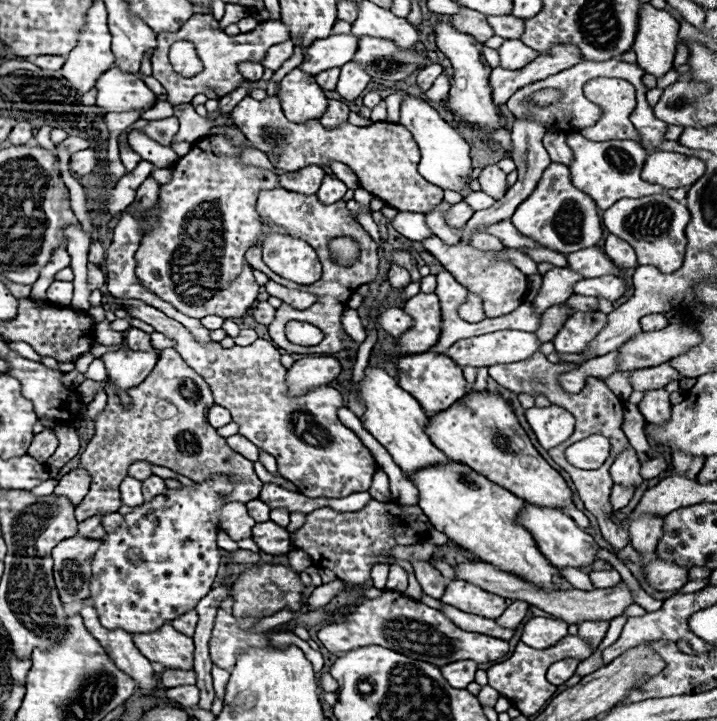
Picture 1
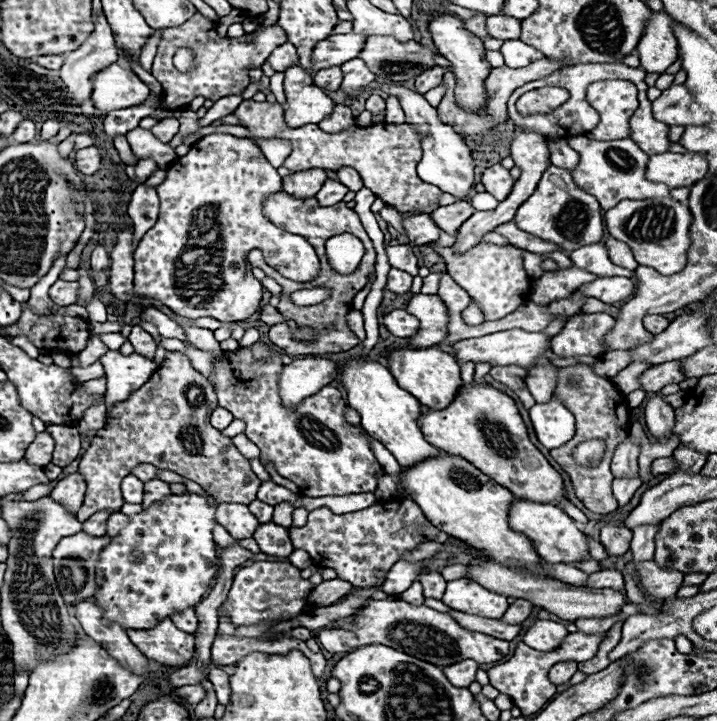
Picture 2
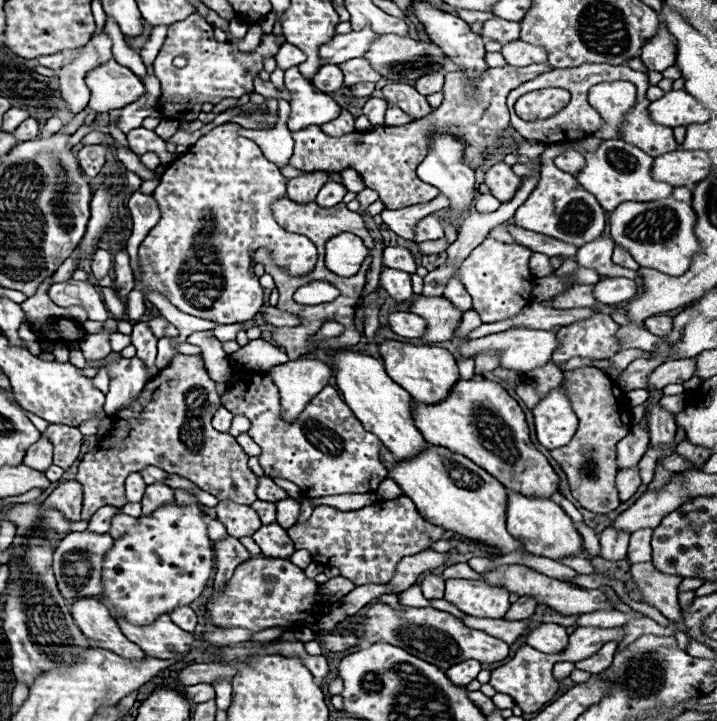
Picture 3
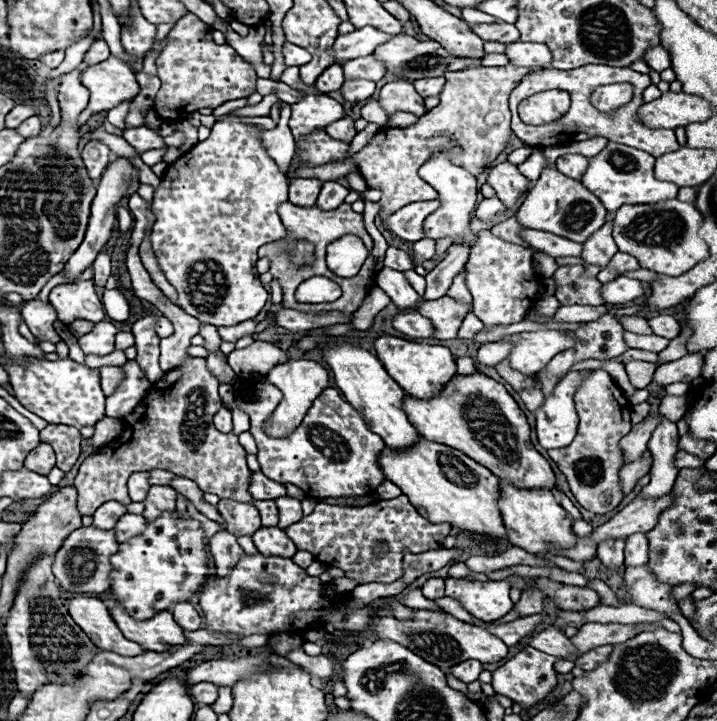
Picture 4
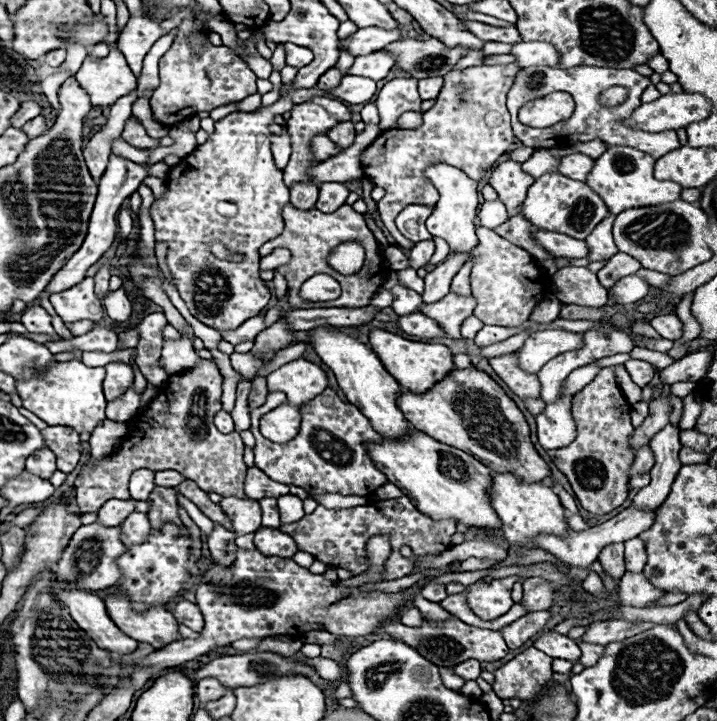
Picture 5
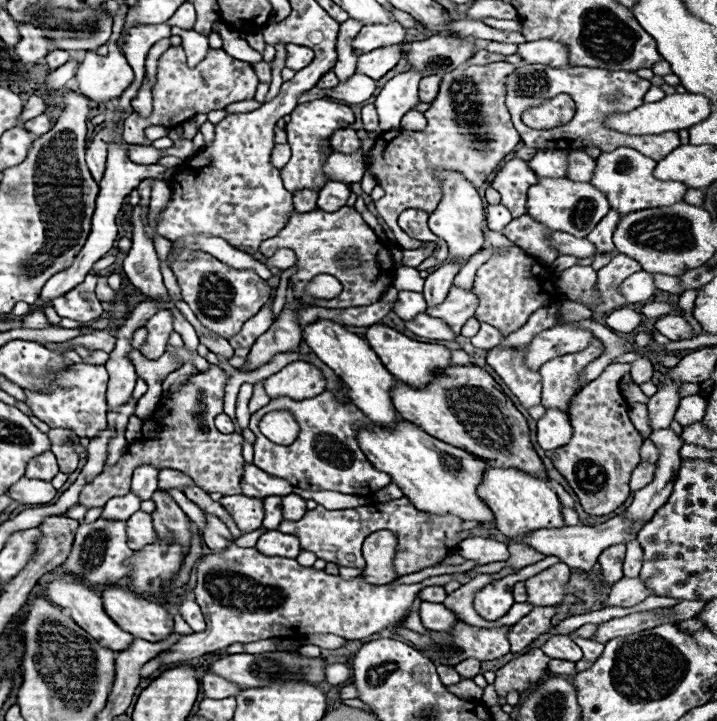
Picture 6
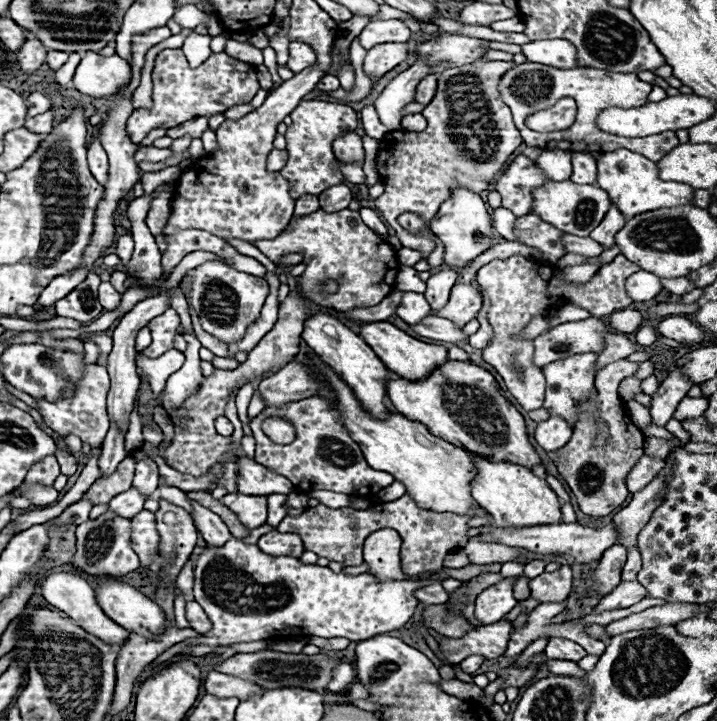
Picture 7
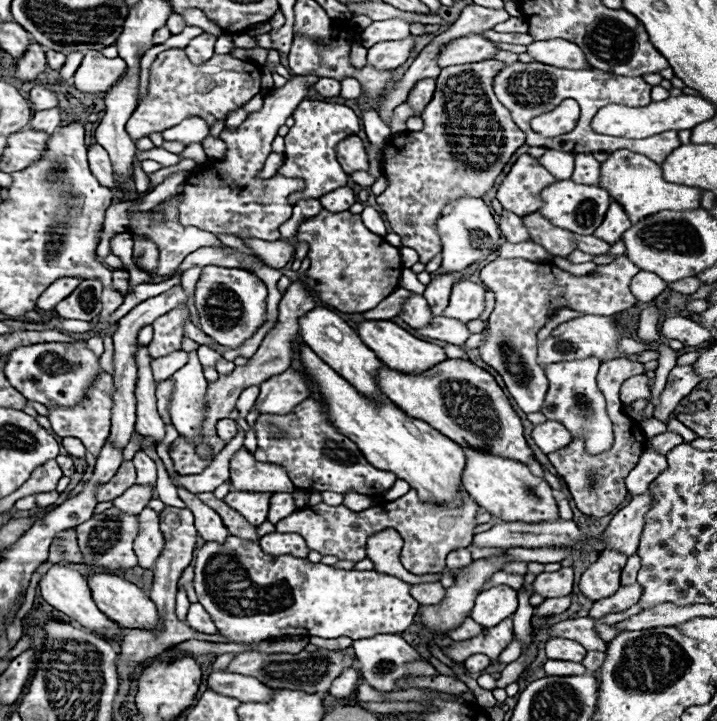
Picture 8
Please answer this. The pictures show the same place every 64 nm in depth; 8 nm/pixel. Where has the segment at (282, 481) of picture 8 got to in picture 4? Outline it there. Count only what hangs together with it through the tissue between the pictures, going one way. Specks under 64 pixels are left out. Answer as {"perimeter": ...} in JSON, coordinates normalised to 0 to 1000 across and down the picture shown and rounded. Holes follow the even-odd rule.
{"perimeter":[[[354,655],[351,657],[351,666],[349,666],[349,674],[346,674],[346,682],[351,685],[354,693],[368,693],[368,691],[391,691],[391,688],[399,688],[399,677],[388,669],[379,669],[377,663],[371,663],[365,655]]]}

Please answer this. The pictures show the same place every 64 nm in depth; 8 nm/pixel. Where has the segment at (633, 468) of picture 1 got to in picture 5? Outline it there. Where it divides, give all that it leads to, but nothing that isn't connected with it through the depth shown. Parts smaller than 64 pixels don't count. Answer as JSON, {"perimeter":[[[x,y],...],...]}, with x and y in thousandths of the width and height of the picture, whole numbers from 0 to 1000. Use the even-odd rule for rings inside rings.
{"perimeter":[[[923,546],[918,552],[909,552],[907,555],[907,574],[904,580],[898,583],[898,588],[893,594],[887,594],[884,599],[884,610],[881,610],[881,621],[890,624],[893,619],[904,616],[904,610],[918,599],[923,596],[929,588],[934,588],[934,571],[937,571],[937,563],[934,563],[934,549],[937,546]]]}

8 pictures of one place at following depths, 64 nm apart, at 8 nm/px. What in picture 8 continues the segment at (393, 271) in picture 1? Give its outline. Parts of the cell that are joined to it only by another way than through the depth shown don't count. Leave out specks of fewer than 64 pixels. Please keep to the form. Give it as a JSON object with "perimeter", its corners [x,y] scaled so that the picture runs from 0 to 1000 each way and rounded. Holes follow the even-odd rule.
{"perimeter":[[[575,408],[575,413],[569,413],[558,438],[569,452],[575,452],[580,458],[600,452],[600,444],[603,444],[603,433],[597,430],[597,422],[591,419],[591,413],[586,408]]]}

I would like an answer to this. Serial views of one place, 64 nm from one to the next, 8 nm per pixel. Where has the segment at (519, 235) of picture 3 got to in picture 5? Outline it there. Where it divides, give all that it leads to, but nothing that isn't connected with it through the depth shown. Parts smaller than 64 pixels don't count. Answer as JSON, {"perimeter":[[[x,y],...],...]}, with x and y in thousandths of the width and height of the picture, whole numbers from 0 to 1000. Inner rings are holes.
{"perimeter":[[[750,319],[748,333],[773,358],[817,358],[820,350],[823,350],[823,344],[820,344],[820,338],[815,333],[803,333],[803,330],[795,330],[789,325],[781,325],[781,322]]]}

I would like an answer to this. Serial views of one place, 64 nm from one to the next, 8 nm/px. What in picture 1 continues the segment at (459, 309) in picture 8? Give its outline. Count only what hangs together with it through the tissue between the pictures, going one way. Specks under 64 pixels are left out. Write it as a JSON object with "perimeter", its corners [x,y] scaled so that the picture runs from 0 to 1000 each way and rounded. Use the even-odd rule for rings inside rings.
{"perimeter":[[[580,408],[575,411],[563,433],[577,441],[577,452],[555,469],[555,491],[583,491],[600,485],[616,460],[616,430],[608,408]]]}

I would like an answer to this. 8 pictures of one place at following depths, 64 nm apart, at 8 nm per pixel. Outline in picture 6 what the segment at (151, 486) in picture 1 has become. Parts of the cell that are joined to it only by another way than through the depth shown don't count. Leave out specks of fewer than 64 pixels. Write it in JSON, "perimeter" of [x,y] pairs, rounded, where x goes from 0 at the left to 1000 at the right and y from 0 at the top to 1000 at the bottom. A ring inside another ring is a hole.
{"perimeter":[[[218,680],[212,685],[212,693],[218,696],[218,707],[212,710],[212,721],[215,721],[215,732],[220,738],[220,746],[229,749],[229,752],[251,755],[257,760],[254,768],[259,771],[262,763],[265,763],[265,752],[268,752],[262,716],[226,680]]]}

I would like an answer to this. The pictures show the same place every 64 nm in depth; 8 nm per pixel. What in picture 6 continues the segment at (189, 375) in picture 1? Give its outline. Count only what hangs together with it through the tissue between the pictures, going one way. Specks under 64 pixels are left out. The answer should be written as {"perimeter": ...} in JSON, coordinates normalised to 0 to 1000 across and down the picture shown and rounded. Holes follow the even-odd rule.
{"perimeter":[[[293,508],[290,516],[273,519],[268,530],[251,538],[245,549],[237,549],[220,560],[220,569],[215,577],[223,580],[223,607],[220,610],[204,610],[198,607],[184,613],[179,619],[179,627],[167,641],[156,649],[145,649],[139,660],[134,660],[126,671],[117,674],[112,682],[112,699],[123,705],[145,702],[151,691],[162,685],[179,685],[181,680],[181,660],[190,646],[198,646],[201,641],[218,646],[218,649],[243,649],[265,663],[287,680],[287,682],[310,682],[310,685],[335,685],[332,677],[332,660],[340,649],[338,635],[338,610],[329,610],[332,605],[315,605],[301,596],[298,580],[310,571],[312,558],[312,535],[318,530],[318,519],[304,510]]]}

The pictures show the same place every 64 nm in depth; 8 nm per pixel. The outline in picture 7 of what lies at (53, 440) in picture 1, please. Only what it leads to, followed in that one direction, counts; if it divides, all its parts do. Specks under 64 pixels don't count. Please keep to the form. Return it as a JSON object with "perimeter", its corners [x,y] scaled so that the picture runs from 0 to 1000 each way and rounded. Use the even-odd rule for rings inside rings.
{"perimeter":[[[61,635],[59,641],[53,641],[50,646],[45,646],[45,652],[39,655],[33,671],[56,671],[56,674],[73,674],[75,666],[84,660],[84,649],[78,635]]]}

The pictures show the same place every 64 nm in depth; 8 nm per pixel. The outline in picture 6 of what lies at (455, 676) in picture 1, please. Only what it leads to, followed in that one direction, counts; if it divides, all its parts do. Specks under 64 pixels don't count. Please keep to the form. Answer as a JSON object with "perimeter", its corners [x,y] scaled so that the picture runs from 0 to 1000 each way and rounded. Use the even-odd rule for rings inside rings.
{"perimeter":[[[653,913],[647,918],[642,918],[636,924],[636,932],[644,938],[644,940],[661,940],[667,932],[669,932],[671,917],[664,913]]]}

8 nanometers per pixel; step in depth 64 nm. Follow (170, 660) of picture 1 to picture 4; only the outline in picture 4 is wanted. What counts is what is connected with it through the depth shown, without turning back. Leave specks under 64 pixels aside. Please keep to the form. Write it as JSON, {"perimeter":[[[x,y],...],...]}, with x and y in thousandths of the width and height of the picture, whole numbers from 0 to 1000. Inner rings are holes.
{"perimeter":[[[159,838],[153,843],[153,852],[162,860],[170,879],[179,888],[192,890],[201,902],[229,904],[229,902],[234,902],[234,896],[259,890],[254,871],[243,863],[240,849],[226,846],[226,849],[218,849],[206,860],[190,860],[173,846],[170,838]]]}

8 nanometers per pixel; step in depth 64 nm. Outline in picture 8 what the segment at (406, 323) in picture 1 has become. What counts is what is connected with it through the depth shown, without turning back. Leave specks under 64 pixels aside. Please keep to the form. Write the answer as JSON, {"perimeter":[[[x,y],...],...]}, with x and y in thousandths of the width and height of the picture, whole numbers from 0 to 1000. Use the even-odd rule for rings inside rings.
{"perimeter":[[[605,438],[603,452],[594,452],[591,458],[583,458],[583,460],[591,466],[600,466],[600,469],[625,474],[625,477],[636,477],[636,480],[644,480],[656,466],[650,449],[644,449],[642,444],[622,441],[622,438],[614,438],[614,441]]]}

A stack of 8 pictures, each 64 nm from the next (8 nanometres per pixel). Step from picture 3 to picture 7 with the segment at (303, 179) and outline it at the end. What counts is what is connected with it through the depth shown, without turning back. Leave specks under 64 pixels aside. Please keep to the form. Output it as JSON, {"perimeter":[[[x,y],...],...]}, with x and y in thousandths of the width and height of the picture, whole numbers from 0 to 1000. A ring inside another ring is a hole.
{"perimeter":[[[424,272],[424,275],[416,275],[413,277],[413,288],[410,288],[410,300],[427,300],[427,297],[435,297],[446,291],[446,283],[444,283],[444,272]]]}

